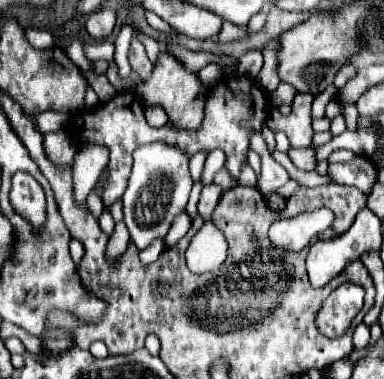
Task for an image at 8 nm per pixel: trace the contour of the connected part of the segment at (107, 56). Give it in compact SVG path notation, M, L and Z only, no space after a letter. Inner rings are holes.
M107 38L103 42L83 42L83 52L91 62L95 62L95 60L107 60L109 62L115 54L113 38Z

